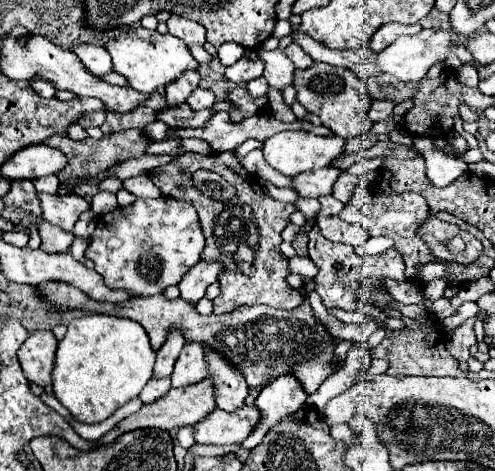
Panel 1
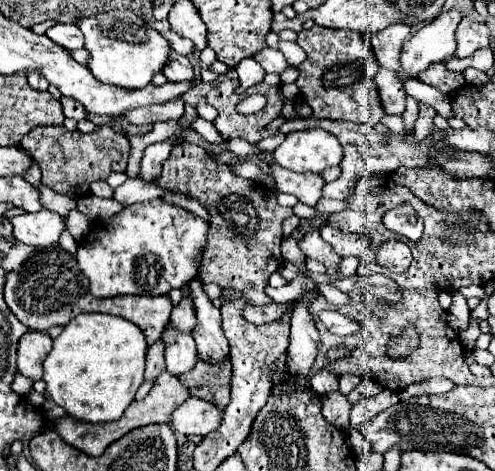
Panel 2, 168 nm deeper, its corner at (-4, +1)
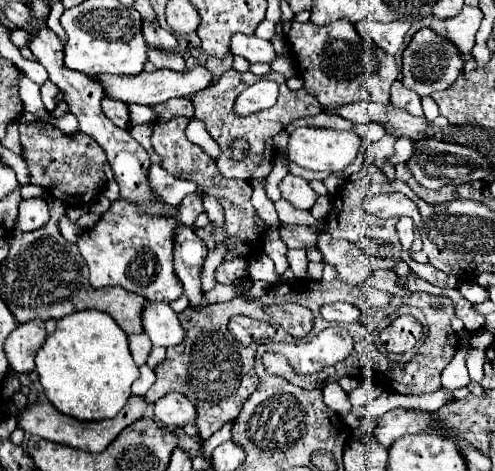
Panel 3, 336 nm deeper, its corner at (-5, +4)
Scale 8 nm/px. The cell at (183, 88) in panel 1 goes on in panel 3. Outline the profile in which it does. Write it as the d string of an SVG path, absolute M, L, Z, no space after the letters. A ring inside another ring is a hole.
M142 20L142 34L144 34L144 40L152 46L152 48L160 48L160 50L178 50L176 46L176 38L172 36L172 32L152 24L152 22L146 22Z

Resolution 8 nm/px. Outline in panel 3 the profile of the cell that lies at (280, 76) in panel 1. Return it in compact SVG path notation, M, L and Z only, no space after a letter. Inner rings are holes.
M232 34L230 52L246 58L248 62L272 62L276 58L276 52L268 40L246 34Z

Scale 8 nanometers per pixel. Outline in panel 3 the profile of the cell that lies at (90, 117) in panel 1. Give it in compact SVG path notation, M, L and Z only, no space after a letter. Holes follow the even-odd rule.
M50 80L42 84L42 88L40 88L40 96L42 96L42 102L44 102L44 106L46 106L48 110L54 110L54 98L56 98L56 94L58 94L56 84L52 84Z

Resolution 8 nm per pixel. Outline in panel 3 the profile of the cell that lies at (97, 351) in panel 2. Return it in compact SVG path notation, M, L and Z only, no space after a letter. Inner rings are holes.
M82 310L60 318L56 330L36 352L34 362L50 404L82 422L114 418L130 398L130 386L138 378L128 336L108 314L96 310Z

